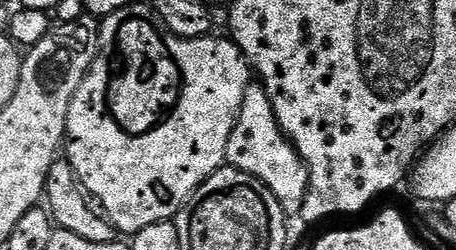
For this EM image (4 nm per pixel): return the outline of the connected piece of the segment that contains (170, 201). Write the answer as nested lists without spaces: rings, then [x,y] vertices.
[[[216,35],[186,41],[184,96],[166,124],[152,134],[126,138],[104,114],[106,70],[89,70],[74,94],[66,118],[66,160],[117,233],[135,234],[154,222],[172,220],[196,187],[225,167],[226,146],[250,83],[250,65],[233,40]]]

